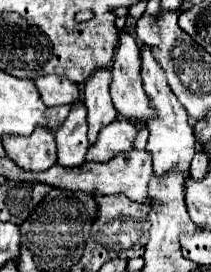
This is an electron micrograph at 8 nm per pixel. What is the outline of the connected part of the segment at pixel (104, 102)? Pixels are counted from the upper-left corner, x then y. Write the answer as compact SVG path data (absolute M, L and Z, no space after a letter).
M110 69L96 71L84 87L84 105L88 109L88 141L94 145L102 127L118 119L118 109L110 97Z

